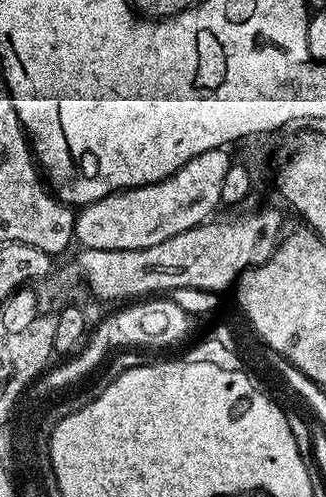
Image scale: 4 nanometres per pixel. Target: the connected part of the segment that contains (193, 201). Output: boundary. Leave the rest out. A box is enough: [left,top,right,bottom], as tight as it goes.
[75,148,233,250]

